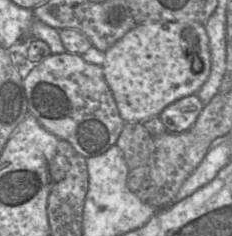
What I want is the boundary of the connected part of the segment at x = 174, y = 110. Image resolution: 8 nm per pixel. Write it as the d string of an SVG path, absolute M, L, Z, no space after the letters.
M193 94L168 105L158 117L167 133L178 134L193 127L203 108L204 104Z

